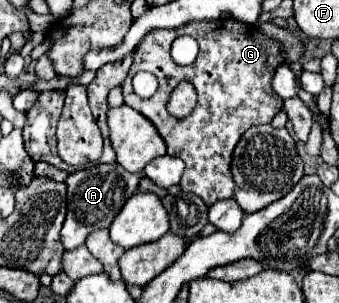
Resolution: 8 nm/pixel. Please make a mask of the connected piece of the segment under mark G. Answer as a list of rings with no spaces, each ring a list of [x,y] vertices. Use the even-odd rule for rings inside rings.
[[[231,18],[191,22],[189,26],[177,30],[155,30],[137,44],[133,66],[123,82],[123,96],[127,106],[135,108],[155,124],[159,134],[165,138],[167,154],[177,156],[187,164],[181,178],[181,188],[197,194],[207,206],[211,206],[213,202],[231,198],[233,194],[235,184],[229,166],[233,148],[243,132],[257,124],[269,124],[281,110],[283,100],[271,90],[271,76],[283,62],[285,58],[281,54],[281,46],[263,36],[257,26]],[[183,34],[189,34],[199,42],[197,60],[189,66],[179,66],[171,58],[171,42]],[[141,70],[155,74],[159,80],[157,92],[147,100],[139,98],[131,86],[133,76]],[[181,80],[193,82],[199,100],[197,108],[187,118],[177,120],[167,114],[165,104],[171,90]]]

